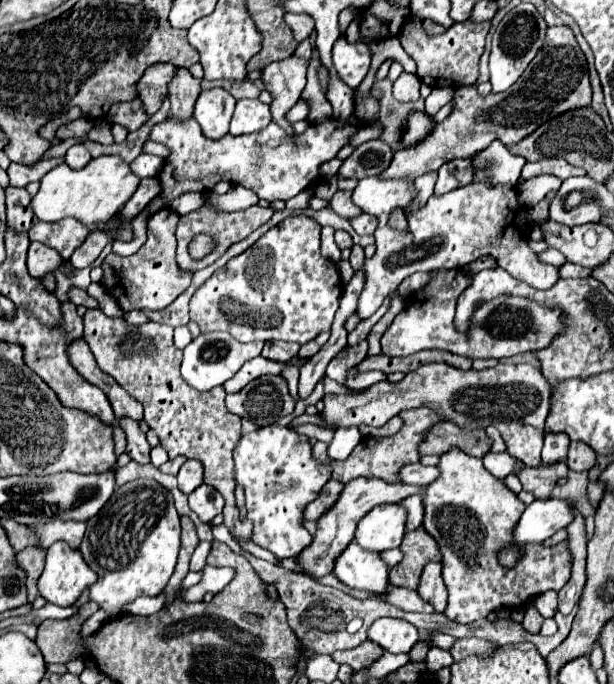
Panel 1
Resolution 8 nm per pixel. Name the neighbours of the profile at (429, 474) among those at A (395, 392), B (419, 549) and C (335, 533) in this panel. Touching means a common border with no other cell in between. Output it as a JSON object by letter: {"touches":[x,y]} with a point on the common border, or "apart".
{"A":"apart","B":"apart","C":{"touches":[413,484]}}

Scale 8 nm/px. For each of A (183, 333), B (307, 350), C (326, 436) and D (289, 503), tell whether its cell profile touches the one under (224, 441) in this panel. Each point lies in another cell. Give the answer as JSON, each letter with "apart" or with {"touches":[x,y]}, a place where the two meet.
{"A":{"touches":[174,343]},"B":"apart","C":"apart","D":{"touches":[233,460]}}

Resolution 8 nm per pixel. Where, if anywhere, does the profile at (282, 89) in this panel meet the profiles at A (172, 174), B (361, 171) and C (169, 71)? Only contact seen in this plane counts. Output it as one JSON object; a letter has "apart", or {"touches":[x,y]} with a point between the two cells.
{"A":{"touches":[282,128]},"B":"apart","C":"apart"}

